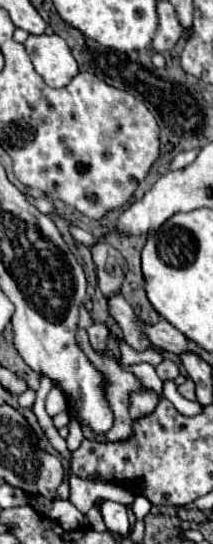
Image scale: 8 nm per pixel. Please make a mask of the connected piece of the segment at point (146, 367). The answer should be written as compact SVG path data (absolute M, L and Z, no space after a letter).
M117 358L117 362L121 364L123 370L135 374L135 376L141 380L143 386L155 390L155 392L161 396L161 392L163 392L163 384L161 384L161 380L159 380L159 376L157 376L157 372L155 372L155 368L153 368L151 364L133 364L133 366L129 366L129 364L123 364L121 358Z

